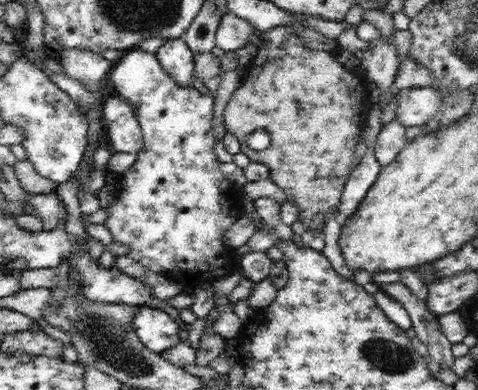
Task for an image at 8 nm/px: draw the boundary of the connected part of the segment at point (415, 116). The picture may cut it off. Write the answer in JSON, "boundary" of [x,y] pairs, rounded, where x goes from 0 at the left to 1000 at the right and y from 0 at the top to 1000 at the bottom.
{"boundary":[[[900,218],[854,221],[833,231],[833,246],[824,251],[824,303],[847,326],[900,308],[912,285],[921,238]]]}

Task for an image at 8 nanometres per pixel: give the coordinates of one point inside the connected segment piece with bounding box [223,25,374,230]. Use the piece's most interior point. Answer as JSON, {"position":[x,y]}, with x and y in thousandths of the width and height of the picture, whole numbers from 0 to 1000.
{"position":[655,277]}

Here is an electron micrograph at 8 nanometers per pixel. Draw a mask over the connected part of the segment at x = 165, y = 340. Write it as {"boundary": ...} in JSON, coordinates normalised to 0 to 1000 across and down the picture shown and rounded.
{"boundary":[[[295,785],[280,818],[295,874],[324,905],[337,905],[377,877],[374,833],[339,792]]]}

